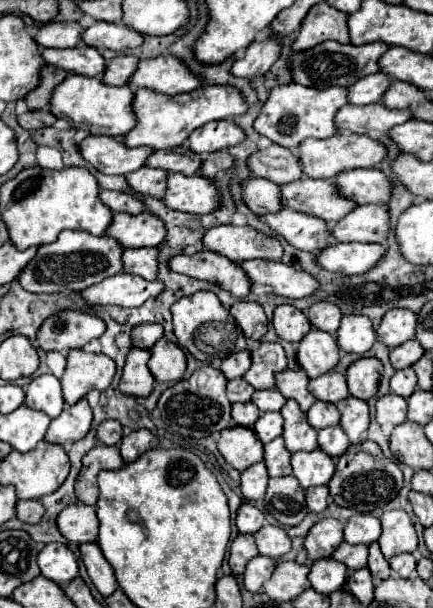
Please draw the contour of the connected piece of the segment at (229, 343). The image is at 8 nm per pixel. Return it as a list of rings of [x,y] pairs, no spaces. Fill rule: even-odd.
[[[196,291],[194,295],[182,297],[172,305],[172,323],[174,333],[178,337],[178,345],[184,347],[192,357],[200,361],[208,361],[218,365],[230,353],[246,349],[246,339],[234,317],[230,317],[228,309],[222,307],[218,297],[212,291]]]

